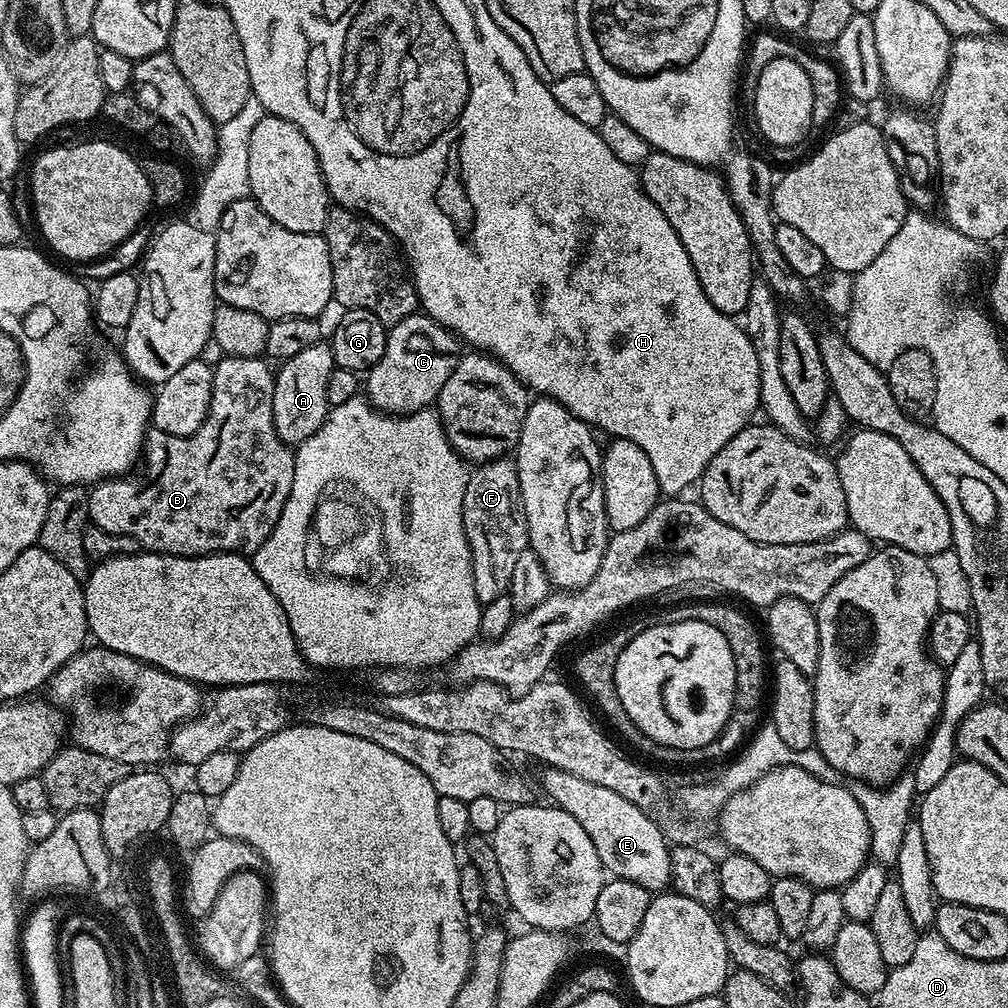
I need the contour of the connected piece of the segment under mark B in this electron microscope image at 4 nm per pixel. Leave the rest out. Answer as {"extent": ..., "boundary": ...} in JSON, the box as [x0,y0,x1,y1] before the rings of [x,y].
{"extent":[88,356,296,556],"boundary":[[[225,356],[219,357],[220,361],[215,361],[212,370],[212,401],[210,402],[210,410],[206,414],[206,418],[202,422],[202,426],[198,426],[198,430],[194,434],[189,436],[171,436],[166,434],[162,430],[158,430],[154,427],[149,427],[147,436],[144,437],[144,451],[135,467],[135,469],[123,476],[113,476],[111,480],[102,480],[91,485],[88,494],[88,518],[89,521],[95,527],[102,530],[110,530],[110,534],[122,534],[123,536],[129,536],[130,538],[138,538],[141,549],[149,552],[161,552],[163,556],[208,556],[211,552],[235,552],[237,554],[251,554],[257,552],[261,546],[266,542],[266,538],[270,538],[270,534],[274,530],[274,526],[278,522],[278,518],[282,514],[282,506],[286,506],[286,498],[290,494],[290,486],[294,486],[294,462],[296,461],[295,451],[289,445],[285,444],[281,440],[278,430],[274,426],[274,410],[272,409],[272,385],[270,381],[273,379],[273,369],[270,367],[267,359],[251,356],[250,358],[242,358],[241,356]]]}

